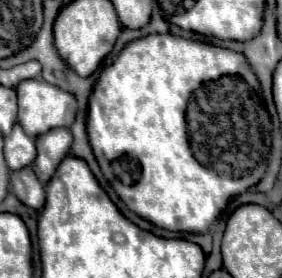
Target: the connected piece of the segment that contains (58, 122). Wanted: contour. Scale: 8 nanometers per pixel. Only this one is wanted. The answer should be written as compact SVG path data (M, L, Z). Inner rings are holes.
M26 79L16 87L18 93L18 123L24 133L30 137L38 137L56 127L70 127L76 119L76 99L72 93L62 91L56 85L46 83L44 79Z

